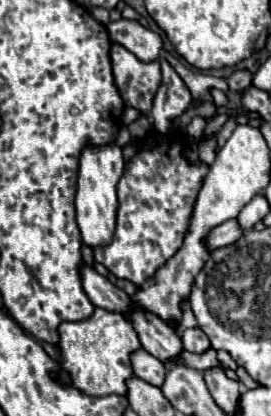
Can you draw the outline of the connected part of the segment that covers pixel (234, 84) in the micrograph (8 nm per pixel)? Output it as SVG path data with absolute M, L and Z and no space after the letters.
M239 69L229 77L229 89L235 93L247 89L249 85L251 85L251 71L247 71L247 69Z

